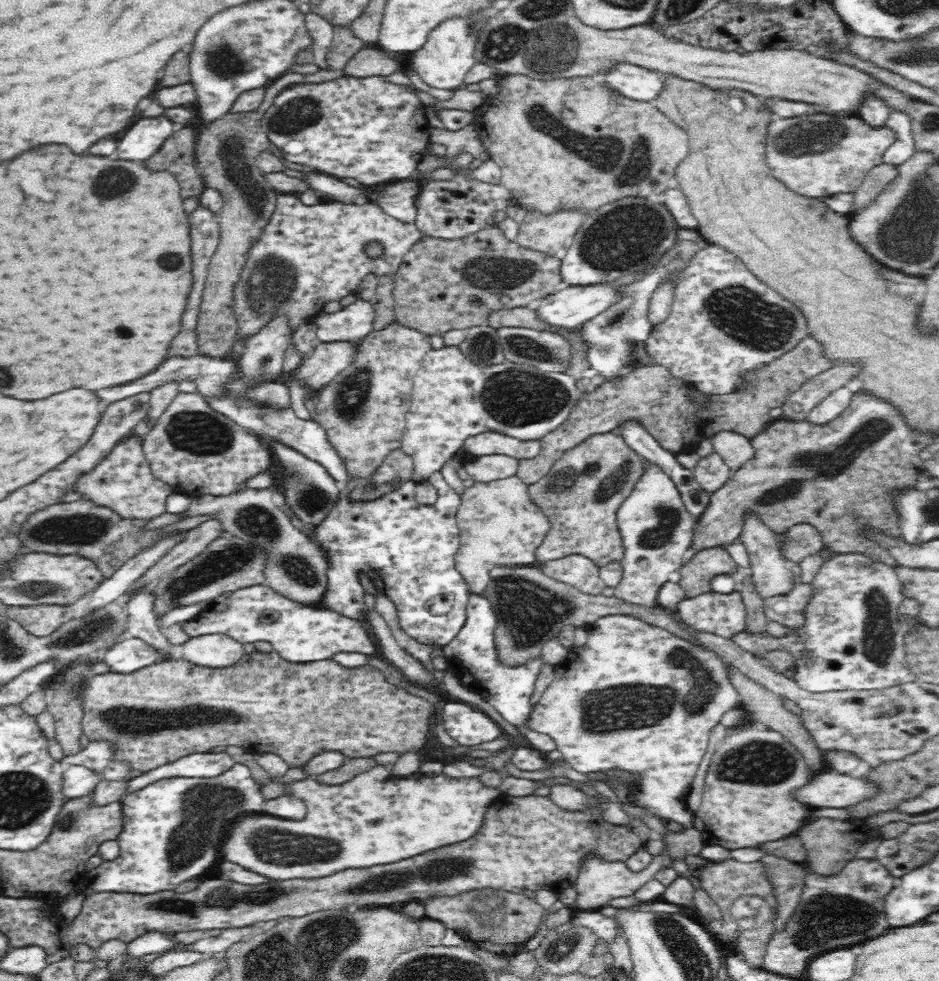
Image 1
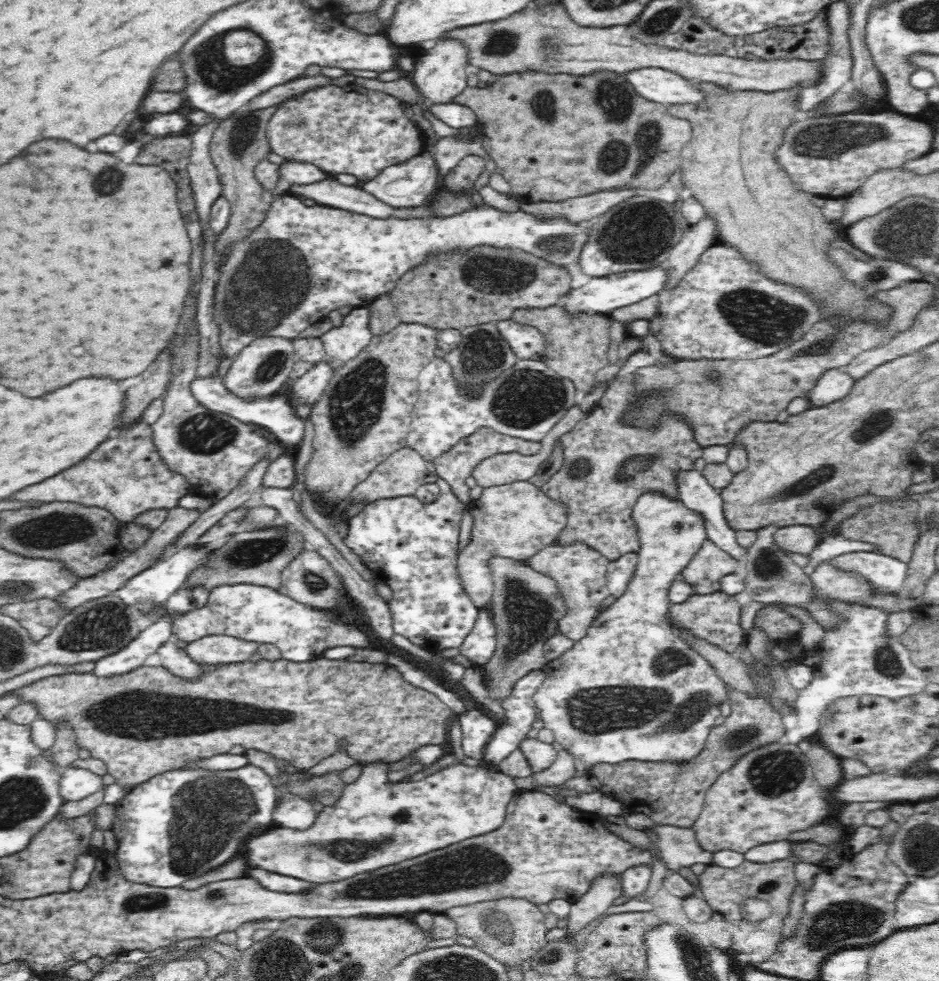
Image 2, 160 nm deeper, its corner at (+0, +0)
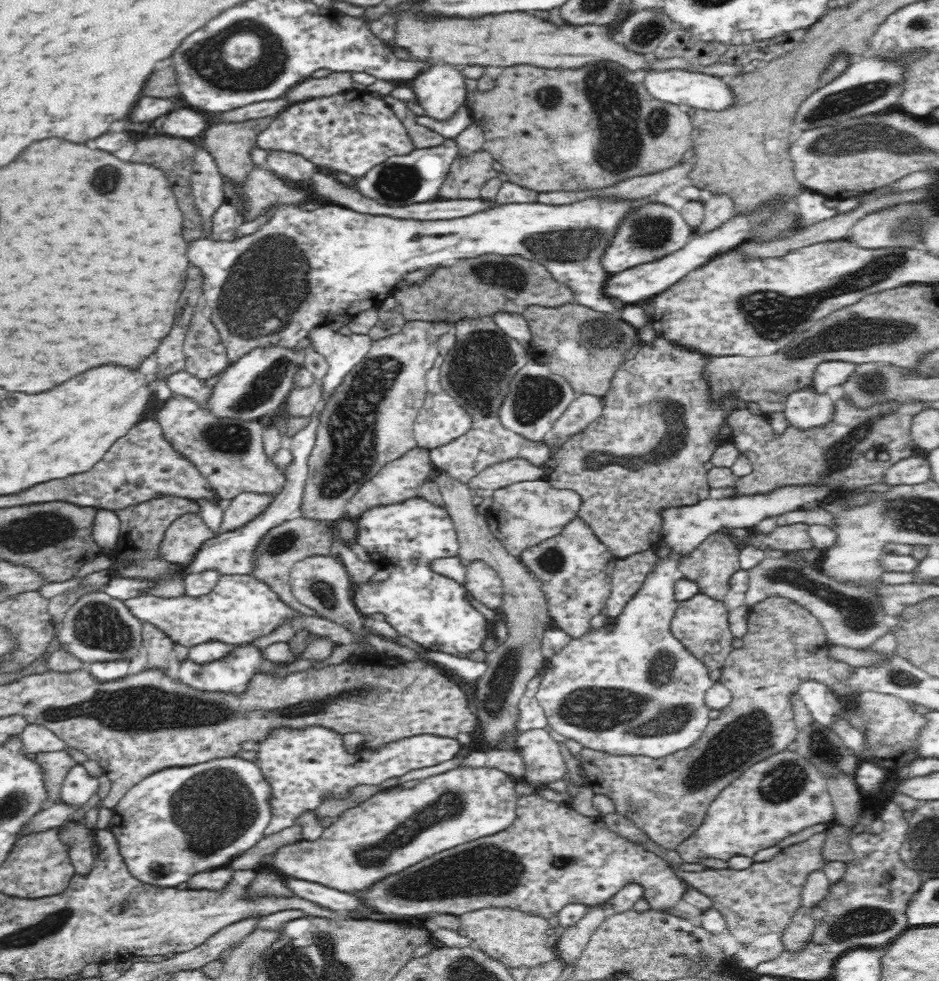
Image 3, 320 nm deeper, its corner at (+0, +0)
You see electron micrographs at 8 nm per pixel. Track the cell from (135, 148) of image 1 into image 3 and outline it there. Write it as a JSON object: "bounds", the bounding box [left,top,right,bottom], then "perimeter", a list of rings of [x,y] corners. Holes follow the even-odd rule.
{"bounds":[160,108,210,138],"perimeter":[[[180,108],[180,110],[174,110],[170,112],[160,130],[164,134],[170,134],[170,136],[178,136],[178,138],[200,138],[202,132],[206,130],[207,126],[210,124],[207,121],[205,112],[194,112],[194,110],[186,110],[186,108]],[[204,114],[204,116],[200,116]]]}

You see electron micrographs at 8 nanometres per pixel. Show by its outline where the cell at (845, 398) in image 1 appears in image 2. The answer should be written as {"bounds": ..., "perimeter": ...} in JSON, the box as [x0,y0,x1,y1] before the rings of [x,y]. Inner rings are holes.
{"bounds":[804,368,855,408],"perimeter":[[[832,368],[820,376],[816,386],[806,393],[804,398],[810,402],[812,408],[823,408],[840,402],[848,396],[854,383],[855,380],[852,380],[839,368]]]}

